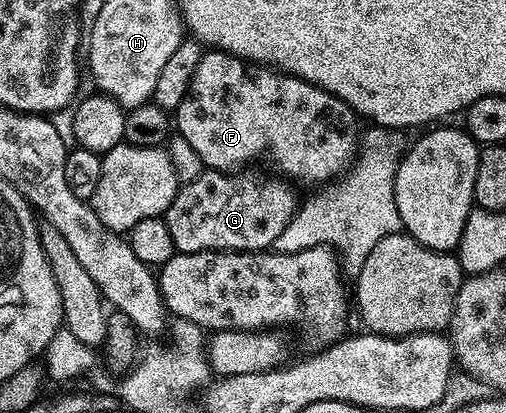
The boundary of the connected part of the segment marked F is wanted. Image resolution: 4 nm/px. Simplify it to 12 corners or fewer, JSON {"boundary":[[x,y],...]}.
{"boundary":[[202,53],[175,130],[210,170],[264,150],[340,179],[359,116],[295,74]]}

